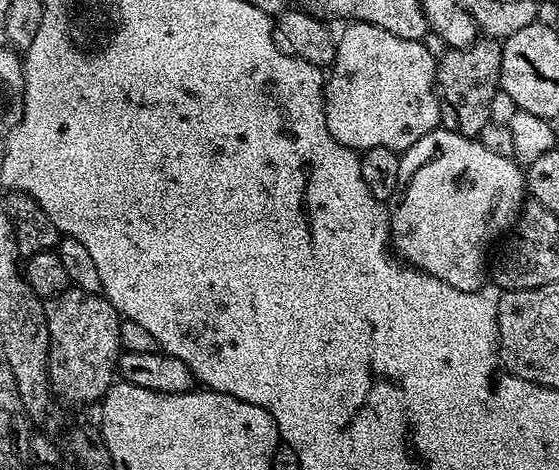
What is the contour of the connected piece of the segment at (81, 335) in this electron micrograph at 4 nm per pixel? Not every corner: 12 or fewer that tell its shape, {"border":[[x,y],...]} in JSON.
{"border":[[94,291],[44,305],[48,382],[68,403],[118,375],[122,316]]}

